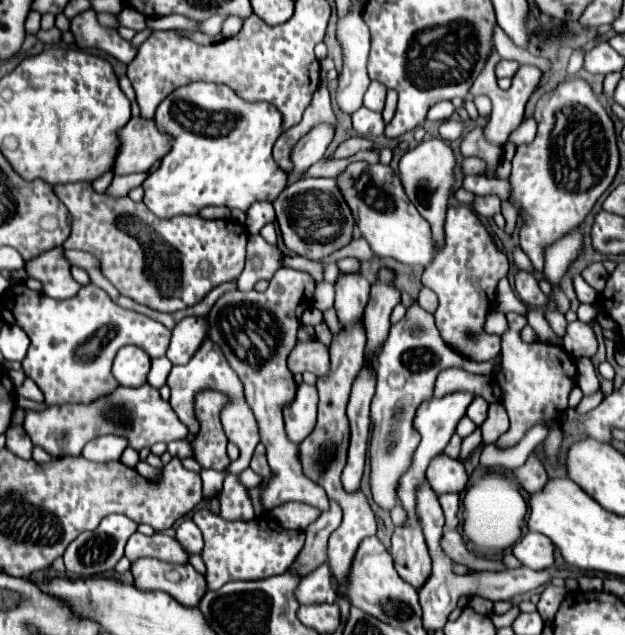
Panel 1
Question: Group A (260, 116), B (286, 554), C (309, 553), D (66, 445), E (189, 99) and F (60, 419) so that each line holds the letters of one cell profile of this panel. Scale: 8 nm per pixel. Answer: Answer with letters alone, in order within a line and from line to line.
A E
B
C
D F

